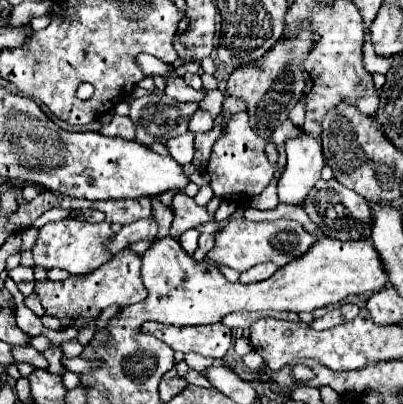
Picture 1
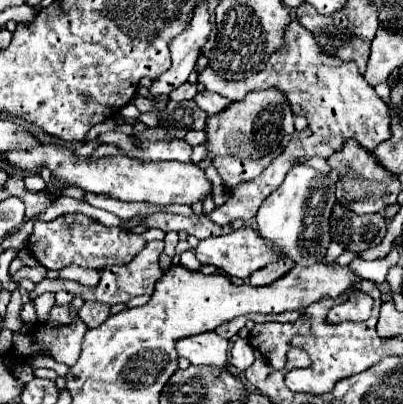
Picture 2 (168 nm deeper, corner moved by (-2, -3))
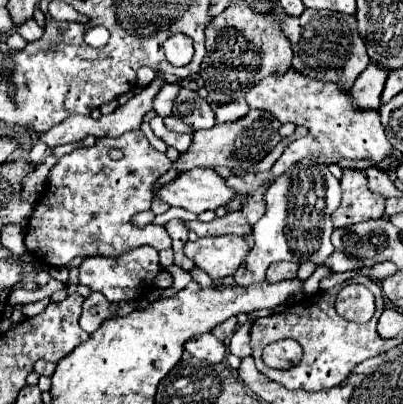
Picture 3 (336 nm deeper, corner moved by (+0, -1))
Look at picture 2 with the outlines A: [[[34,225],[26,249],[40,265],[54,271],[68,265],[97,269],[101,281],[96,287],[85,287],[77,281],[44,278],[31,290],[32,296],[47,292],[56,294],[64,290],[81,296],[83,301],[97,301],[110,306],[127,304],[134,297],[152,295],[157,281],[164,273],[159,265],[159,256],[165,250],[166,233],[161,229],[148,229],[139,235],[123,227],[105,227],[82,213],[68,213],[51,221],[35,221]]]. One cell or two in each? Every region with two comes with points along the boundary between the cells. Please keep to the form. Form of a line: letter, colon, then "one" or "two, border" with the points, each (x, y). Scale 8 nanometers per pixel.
A: two, border (163, 241), (157, 239), (150, 240), (125, 264), (111, 264), (104, 266), (98, 271)

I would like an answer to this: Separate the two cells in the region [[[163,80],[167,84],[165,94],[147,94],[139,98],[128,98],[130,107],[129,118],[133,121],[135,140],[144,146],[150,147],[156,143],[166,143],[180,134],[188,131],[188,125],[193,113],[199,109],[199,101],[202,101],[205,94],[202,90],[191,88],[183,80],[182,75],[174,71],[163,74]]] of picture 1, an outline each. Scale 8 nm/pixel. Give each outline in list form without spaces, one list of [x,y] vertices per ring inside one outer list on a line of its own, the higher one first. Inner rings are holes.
[[[174,71],[163,74],[163,80],[167,84],[164,93],[170,98],[174,98],[177,102],[202,101],[205,94],[202,90],[191,88],[183,80],[182,75],[177,75]]]
[[[147,94],[139,98],[128,98],[130,107],[129,118],[133,121],[135,140],[150,147],[156,143],[166,143],[180,134],[188,131],[188,125],[193,113],[199,109],[198,101],[177,102],[167,94]]]

